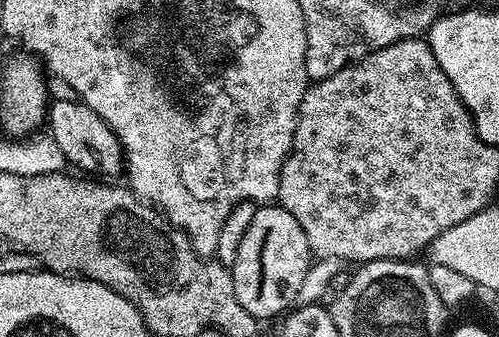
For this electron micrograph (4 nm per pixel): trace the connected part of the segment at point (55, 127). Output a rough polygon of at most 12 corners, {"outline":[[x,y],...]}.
{"outline":[[55,101],[46,127],[80,173],[116,175],[124,150],[81,101]]}

